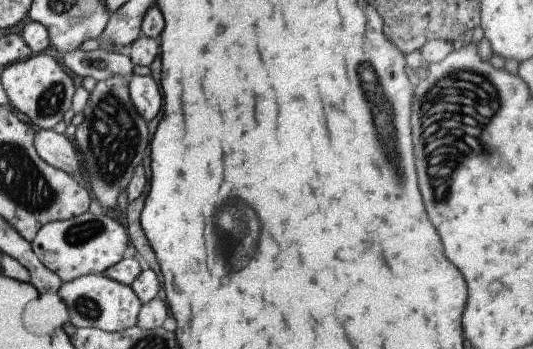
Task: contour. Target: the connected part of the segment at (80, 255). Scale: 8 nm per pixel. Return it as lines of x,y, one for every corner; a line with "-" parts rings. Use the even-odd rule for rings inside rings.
88,211
63,222
51,221
47,230
51,232
51,238
33,240
32,249
47,270
56,274
62,283
80,276
103,273
122,259
123,250
129,244
127,232
121,224
105,214
91,214

